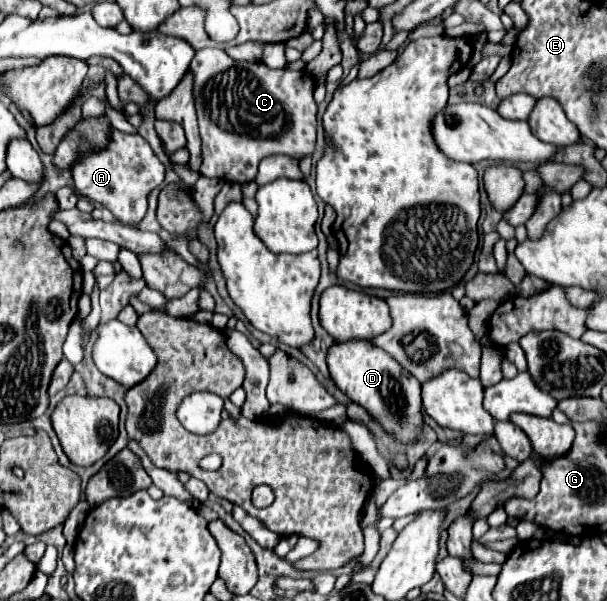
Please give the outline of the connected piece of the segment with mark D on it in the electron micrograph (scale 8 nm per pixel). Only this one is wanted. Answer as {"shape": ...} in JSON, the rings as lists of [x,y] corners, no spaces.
{"shape":[[[366,340],[334,342],[328,350],[328,372],[336,386],[356,404],[364,406],[390,434],[402,442],[412,442],[422,426],[422,400],[418,396],[420,382],[406,374],[382,348]]]}

